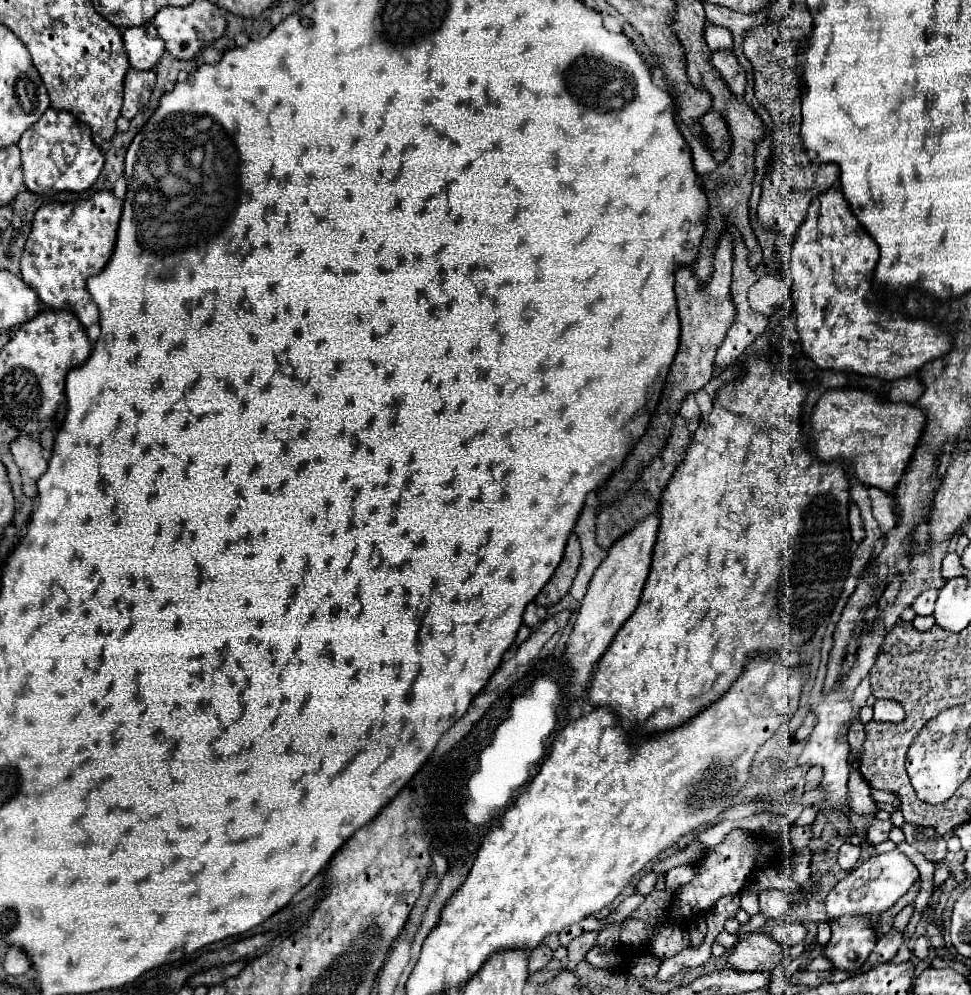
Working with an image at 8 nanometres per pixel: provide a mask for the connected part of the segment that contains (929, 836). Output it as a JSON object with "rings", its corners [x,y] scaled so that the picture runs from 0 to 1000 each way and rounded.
{"rings":[[[931,827],[929,829],[931,841],[933,845],[943,851],[956,865],[960,867],[968,867],[974,861],[974,845],[972,841],[968,841],[966,837],[962,837],[962,833],[958,831],[945,831],[939,827]]]}

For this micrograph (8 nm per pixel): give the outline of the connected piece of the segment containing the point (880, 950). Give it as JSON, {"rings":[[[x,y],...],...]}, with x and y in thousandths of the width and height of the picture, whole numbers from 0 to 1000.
{"rings":[[[917,936],[915,940],[906,942],[900,956],[898,956],[898,960],[896,960],[896,964],[888,970],[888,974],[894,976],[894,974],[898,974],[906,968],[912,968],[912,966],[921,964],[927,950],[929,950],[929,946],[931,946],[931,936]]]}

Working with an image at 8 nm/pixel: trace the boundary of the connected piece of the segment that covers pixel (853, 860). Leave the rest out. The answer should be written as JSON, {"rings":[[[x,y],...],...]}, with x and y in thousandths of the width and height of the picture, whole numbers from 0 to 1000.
{"rings":[[[867,847],[865,855],[863,855],[863,869],[865,869],[867,873],[875,875],[875,873],[882,871],[884,863],[886,863],[886,851],[882,851],[882,849],[877,849],[877,847]]]}

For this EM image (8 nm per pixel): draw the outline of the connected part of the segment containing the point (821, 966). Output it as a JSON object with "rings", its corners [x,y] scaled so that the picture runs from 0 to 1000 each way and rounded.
{"rings":[[[844,960],[844,962],[840,962],[840,964],[836,964],[836,966],[834,966],[832,974],[834,974],[834,976],[859,976],[859,970],[855,968],[855,964],[853,964],[853,962]]]}

